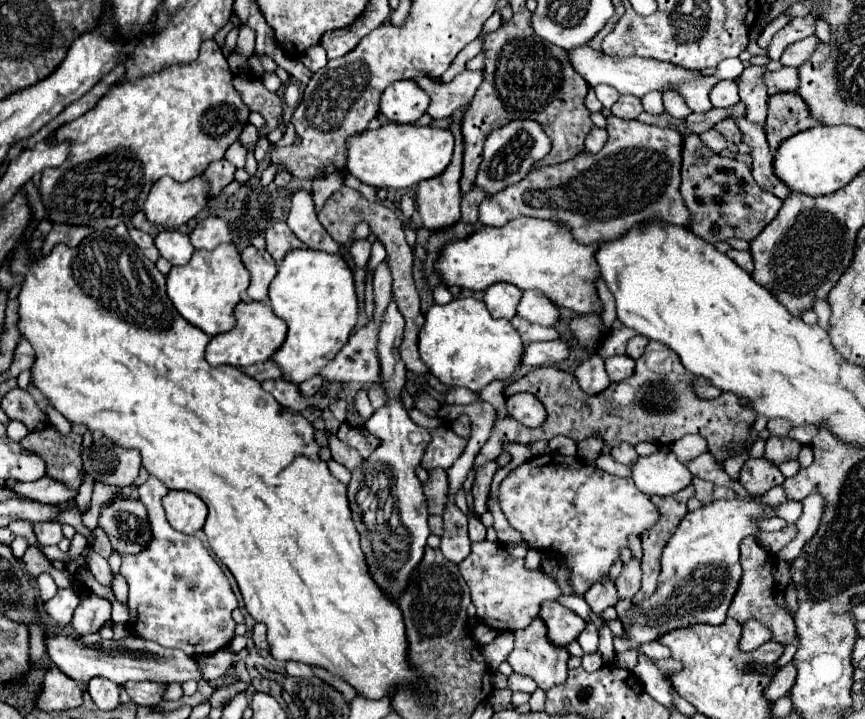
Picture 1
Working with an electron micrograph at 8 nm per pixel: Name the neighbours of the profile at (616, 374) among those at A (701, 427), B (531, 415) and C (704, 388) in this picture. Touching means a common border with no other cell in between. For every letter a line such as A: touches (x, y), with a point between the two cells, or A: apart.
A: touches (633, 370)
B: apart
C: apart

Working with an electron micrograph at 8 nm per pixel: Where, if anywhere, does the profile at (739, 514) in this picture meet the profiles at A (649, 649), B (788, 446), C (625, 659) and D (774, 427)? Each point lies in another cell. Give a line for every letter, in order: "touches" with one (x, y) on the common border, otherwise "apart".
A: touches (646, 642)
B: apart
C: touches (625, 650)
D: apart

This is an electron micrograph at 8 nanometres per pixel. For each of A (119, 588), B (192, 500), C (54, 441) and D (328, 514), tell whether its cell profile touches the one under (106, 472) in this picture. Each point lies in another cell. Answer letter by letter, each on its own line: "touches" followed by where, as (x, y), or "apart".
A: apart
B: apart
C: touches (81, 461)
D: touches (125, 447)

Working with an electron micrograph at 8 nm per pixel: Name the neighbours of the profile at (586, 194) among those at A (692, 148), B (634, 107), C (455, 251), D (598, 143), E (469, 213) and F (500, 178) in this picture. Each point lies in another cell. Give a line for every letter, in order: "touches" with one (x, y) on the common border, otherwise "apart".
A: touches (680, 182)
B: touches (622, 117)
C: touches (548, 220)
D: touches (601, 148)
E: touches (479, 206)
F: touches (509, 185)

